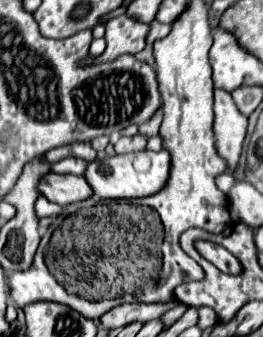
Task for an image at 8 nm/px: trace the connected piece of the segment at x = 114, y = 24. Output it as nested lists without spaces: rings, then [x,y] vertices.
[[[118,16],[106,22],[106,50],[96,60],[88,62],[108,62],[120,54],[136,54],[144,48],[148,34],[148,24],[136,22],[128,16]]]

